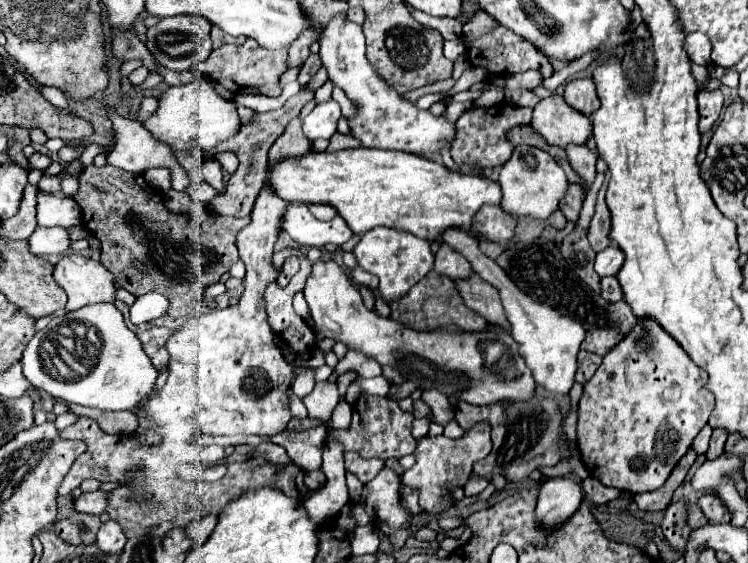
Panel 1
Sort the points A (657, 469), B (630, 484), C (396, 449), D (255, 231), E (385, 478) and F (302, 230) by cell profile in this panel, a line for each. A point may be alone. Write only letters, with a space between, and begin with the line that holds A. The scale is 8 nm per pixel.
A B
C
D
E
F

